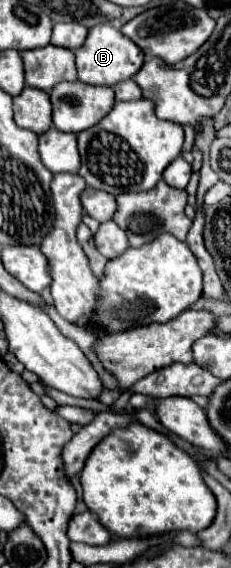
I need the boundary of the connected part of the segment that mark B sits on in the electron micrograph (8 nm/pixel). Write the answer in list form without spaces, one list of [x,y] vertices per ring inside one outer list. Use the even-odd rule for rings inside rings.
[[[100,24],[90,28],[86,42],[74,54],[76,54],[78,80],[86,84],[98,84],[98,86],[114,86],[122,80],[130,80],[144,64],[142,50],[110,24]]]

